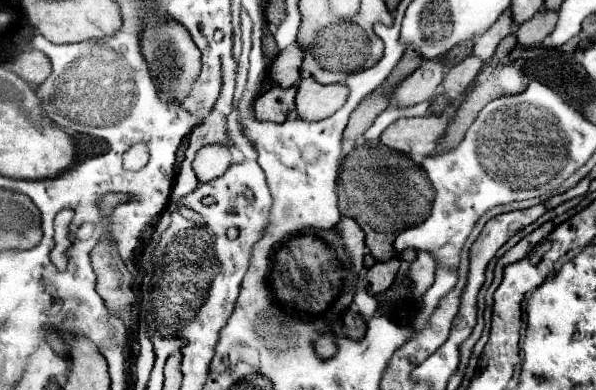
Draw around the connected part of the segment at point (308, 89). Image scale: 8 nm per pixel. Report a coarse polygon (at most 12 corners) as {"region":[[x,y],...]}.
{"region":[[313,77],[297,85],[299,119],[321,121],[347,99],[343,83]]}

